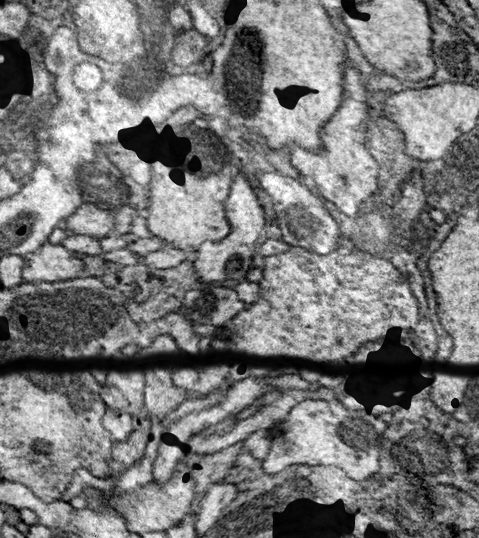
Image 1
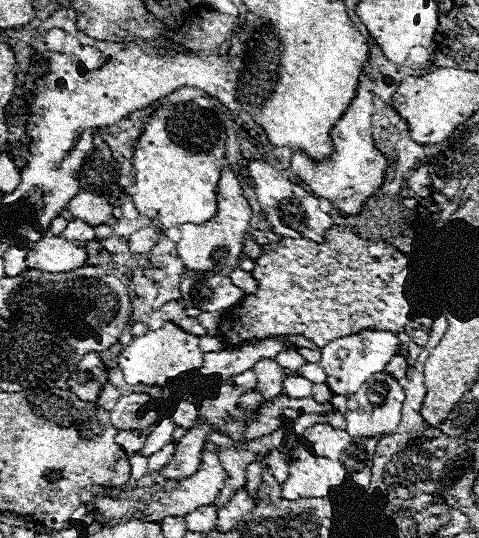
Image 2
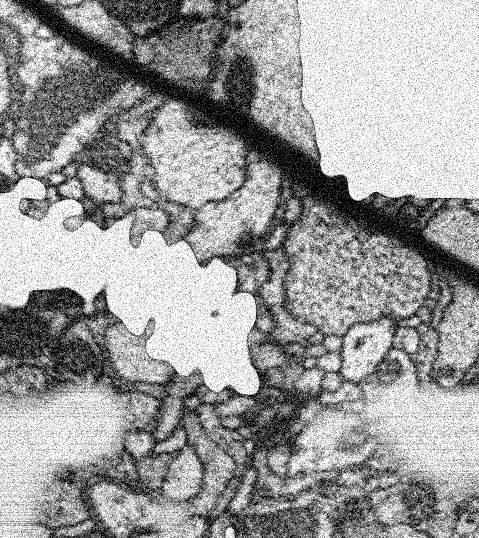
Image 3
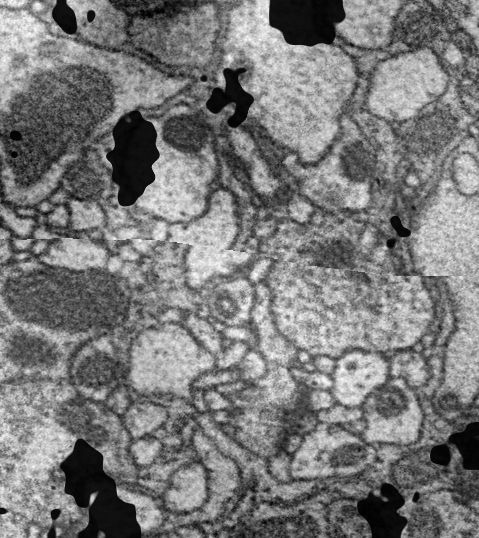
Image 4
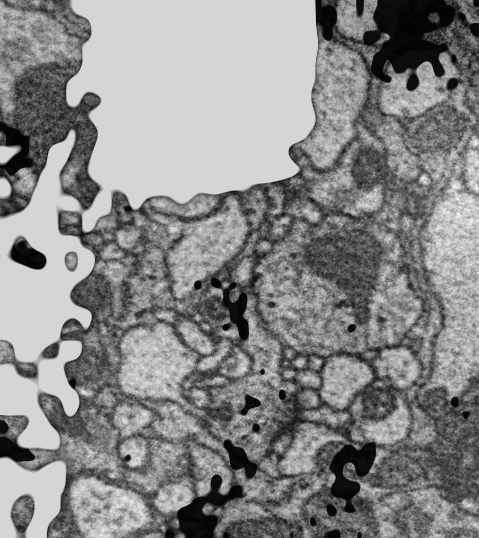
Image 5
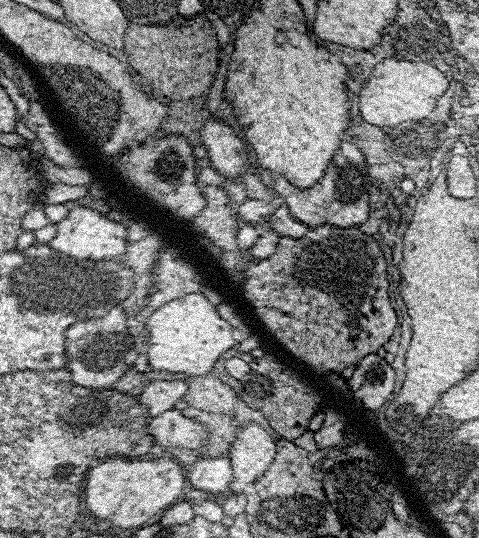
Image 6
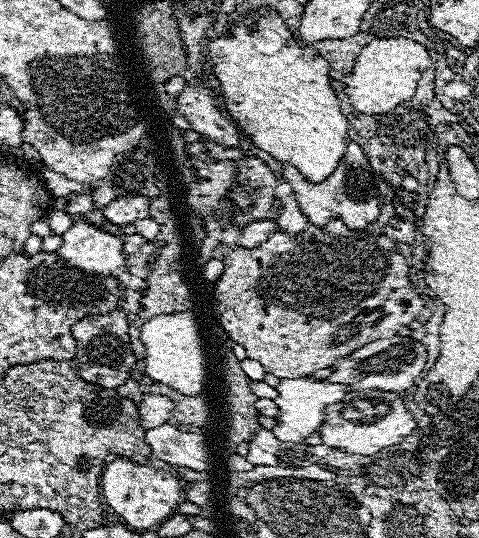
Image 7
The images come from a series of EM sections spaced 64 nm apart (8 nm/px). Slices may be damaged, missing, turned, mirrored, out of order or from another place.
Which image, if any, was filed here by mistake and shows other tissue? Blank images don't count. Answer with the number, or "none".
none

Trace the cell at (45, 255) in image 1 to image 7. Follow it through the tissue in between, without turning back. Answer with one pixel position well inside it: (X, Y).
(83, 245)

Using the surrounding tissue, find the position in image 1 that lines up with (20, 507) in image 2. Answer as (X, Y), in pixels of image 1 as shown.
(11, 478)

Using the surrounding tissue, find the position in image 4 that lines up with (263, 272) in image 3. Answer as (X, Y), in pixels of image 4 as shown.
(251, 296)

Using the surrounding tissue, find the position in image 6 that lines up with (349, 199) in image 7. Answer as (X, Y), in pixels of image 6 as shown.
(340, 203)

